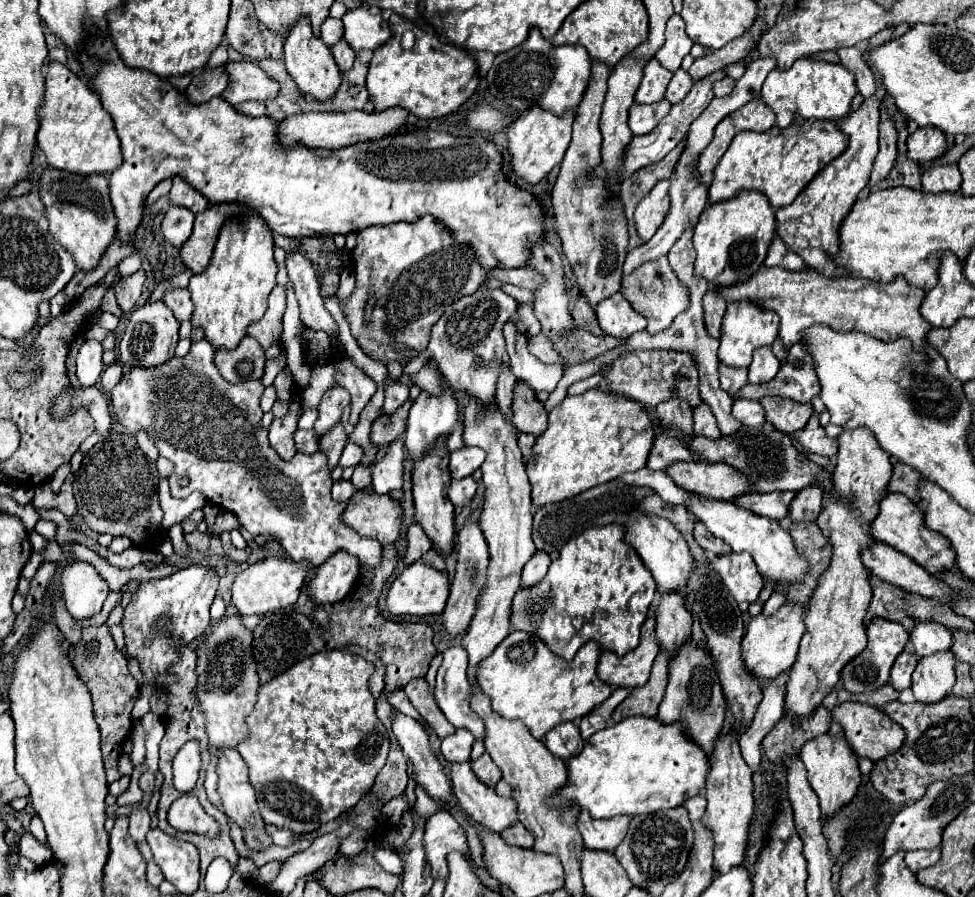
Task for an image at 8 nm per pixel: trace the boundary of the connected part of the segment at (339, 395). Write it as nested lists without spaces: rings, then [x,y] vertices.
[[[335,388],[331,392],[327,392],[327,396],[323,396],[317,412],[319,412],[319,418],[315,422],[315,432],[317,436],[323,436],[327,434],[335,424],[341,422],[341,416],[343,416],[343,410],[351,404],[351,396],[345,388]]]

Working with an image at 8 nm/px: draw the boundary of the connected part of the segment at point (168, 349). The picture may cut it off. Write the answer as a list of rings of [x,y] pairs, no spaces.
[[[145,302],[137,308],[127,324],[127,330],[119,342],[119,362],[125,370],[129,368],[155,368],[169,362],[175,356],[179,342],[179,322],[163,302]]]

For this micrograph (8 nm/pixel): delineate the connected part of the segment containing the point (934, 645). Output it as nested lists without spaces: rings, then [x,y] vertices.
[[[915,620],[915,626],[911,630],[911,644],[919,658],[929,656],[937,650],[951,648],[951,632],[939,622]]]

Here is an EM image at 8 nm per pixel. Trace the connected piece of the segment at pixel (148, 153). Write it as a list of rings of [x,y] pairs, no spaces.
[[[91,36],[85,44],[85,50],[79,54],[79,62],[83,72],[93,78],[93,88],[99,92],[103,108],[111,114],[121,140],[123,164],[119,170],[115,170],[115,174],[109,176],[111,204],[115,210],[117,238],[121,244],[133,242],[135,230],[143,218],[141,214],[147,194],[161,180],[171,176],[183,176],[193,188],[207,196],[211,204],[229,202],[255,210],[267,222],[271,232],[289,238],[349,234],[369,226],[415,222],[421,216],[431,214],[441,220],[459,242],[475,246],[479,262],[489,270],[523,268],[531,260],[531,248],[545,242],[545,214],[539,200],[531,192],[509,184],[505,176],[497,176],[501,174],[503,156],[489,138],[457,138],[447,132],[423,130],[399,134],[405,130],[409,116],[409,112],[403,108],[389,108],[371,114],[355,110],[289,116],[279,122],[279,138],[275,118],[245,116],[233,110],[233,106],[219,96],[201,106],[187,104],[185,96],[165,80],[159,80],[159,76],[147,70],[133,70],[125,66],[111,38]]]

